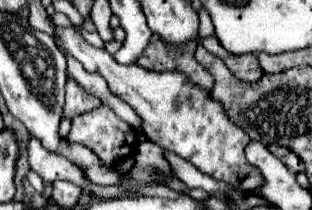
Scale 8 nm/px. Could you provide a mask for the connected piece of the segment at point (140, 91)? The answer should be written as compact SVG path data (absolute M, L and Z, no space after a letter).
M54 26L54 32L56 44L66 54L76 58L88 72L102 74L108 82L108 88L134 108L134 112L140 116L144 134L160 148L178 154L180 158L192 162L200 172L230 184L238 192L248 194L262 182L258 172L244 158L244 148L250 142L248 134L228 120L224 106L214 102L210 92L190 84L180 72L150 72L136 64L118 64L106 50L88 44L74 26Z

